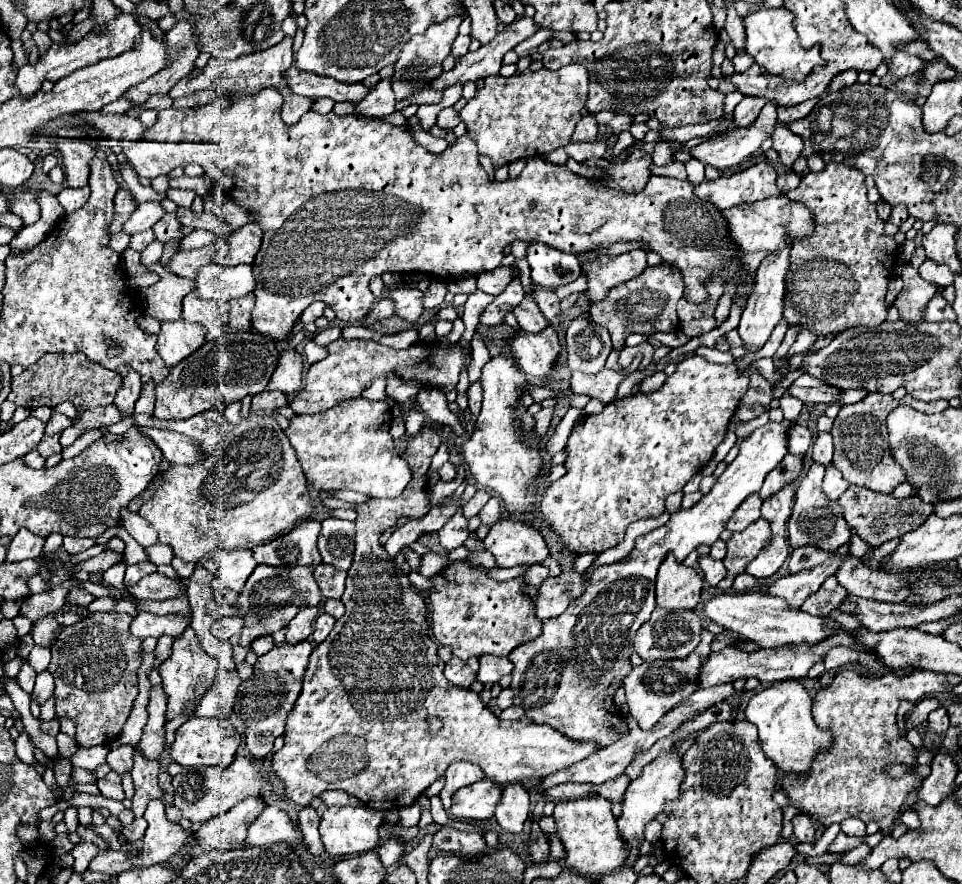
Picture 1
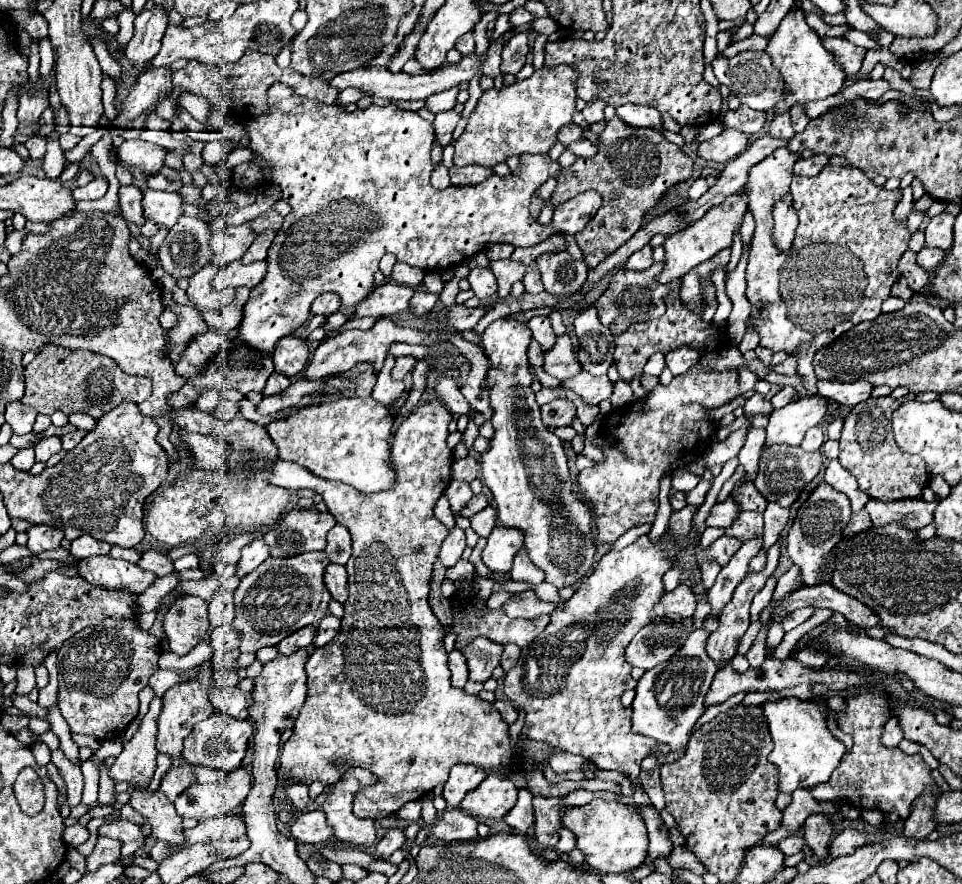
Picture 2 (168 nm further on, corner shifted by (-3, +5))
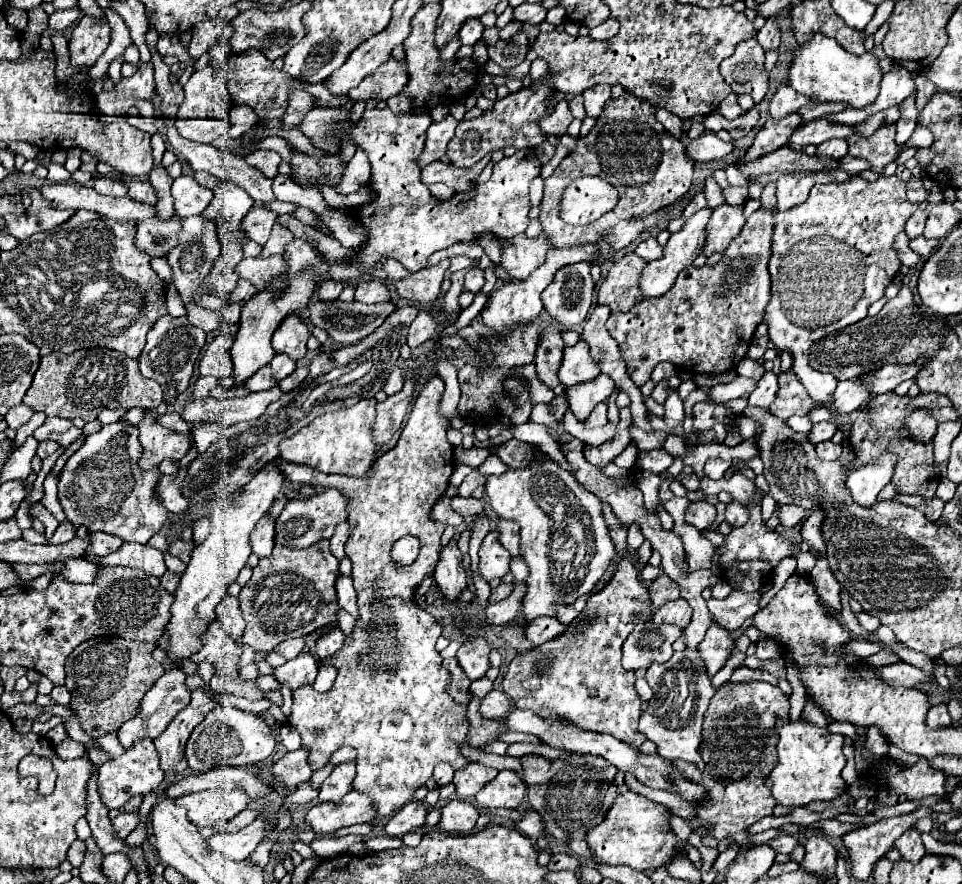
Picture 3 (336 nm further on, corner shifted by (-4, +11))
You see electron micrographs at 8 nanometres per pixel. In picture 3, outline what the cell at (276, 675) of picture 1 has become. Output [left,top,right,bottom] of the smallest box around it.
[274,652,318,690]

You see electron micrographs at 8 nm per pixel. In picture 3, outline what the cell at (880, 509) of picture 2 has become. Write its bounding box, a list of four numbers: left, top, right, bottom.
[896,494,944,522]

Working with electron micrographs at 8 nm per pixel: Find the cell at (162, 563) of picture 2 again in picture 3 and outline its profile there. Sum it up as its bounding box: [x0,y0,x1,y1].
[168,538,196,562]

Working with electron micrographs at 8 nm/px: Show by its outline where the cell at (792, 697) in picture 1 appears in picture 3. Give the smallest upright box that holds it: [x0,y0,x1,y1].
[768,718,846,808]

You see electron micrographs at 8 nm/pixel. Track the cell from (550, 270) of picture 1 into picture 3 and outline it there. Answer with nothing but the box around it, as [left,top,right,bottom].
[542,264,594,330]

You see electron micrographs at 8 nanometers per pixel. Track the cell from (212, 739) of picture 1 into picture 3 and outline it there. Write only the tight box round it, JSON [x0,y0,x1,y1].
[186,704,276,772]

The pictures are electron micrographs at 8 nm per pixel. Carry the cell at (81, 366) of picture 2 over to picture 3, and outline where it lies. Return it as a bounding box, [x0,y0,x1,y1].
[22,348,162,422]

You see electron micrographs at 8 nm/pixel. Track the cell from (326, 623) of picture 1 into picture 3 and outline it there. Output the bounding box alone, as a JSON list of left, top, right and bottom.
[316,628,346,660]

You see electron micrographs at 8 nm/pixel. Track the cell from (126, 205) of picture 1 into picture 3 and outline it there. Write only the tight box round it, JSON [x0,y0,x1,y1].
[124,178,158,204]

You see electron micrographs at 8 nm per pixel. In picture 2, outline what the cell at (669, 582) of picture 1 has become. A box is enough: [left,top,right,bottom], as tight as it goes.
[655,586,697,618]

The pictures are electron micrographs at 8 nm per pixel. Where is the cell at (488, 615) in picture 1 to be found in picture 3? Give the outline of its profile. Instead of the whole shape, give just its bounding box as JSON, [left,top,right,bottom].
[524,616,568,646]

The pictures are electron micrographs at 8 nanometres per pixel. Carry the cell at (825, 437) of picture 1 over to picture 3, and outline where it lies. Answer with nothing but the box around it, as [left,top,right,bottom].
[816,440,842,460]

